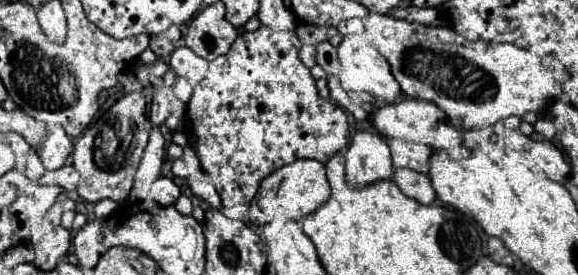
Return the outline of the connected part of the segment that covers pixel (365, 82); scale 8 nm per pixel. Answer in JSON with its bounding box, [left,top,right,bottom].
[338,35,400,101]

